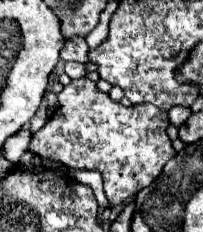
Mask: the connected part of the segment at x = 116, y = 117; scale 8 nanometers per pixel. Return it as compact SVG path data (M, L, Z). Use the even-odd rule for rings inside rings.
M88 76L64 86L58 100L60 108L32 136L28 150L40 158L62 162L68 170L100 172L110 206L118 206L128 196L150 186L164 164L176 156L172 140L166 133L170 125L168 113L152 104L125 107L100 92Z

